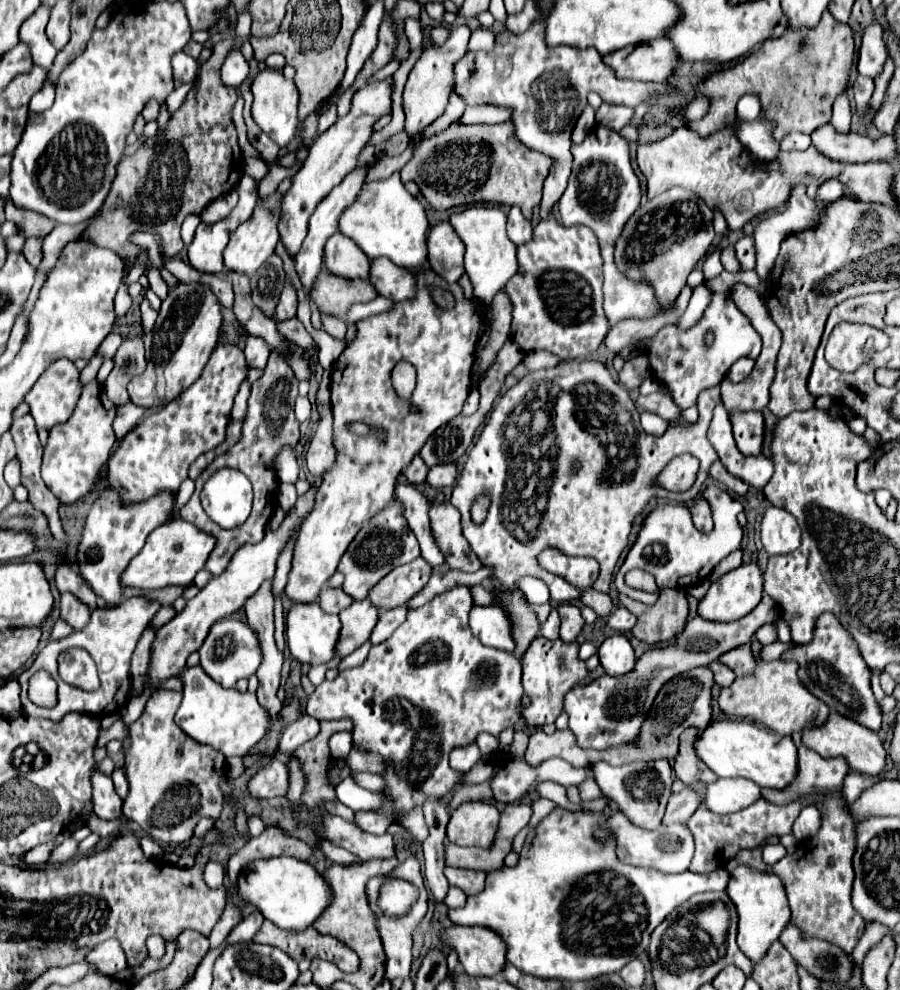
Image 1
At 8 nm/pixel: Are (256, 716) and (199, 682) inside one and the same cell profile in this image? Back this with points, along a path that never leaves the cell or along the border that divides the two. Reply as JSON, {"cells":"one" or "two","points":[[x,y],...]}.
{"cells":"one","points":[[228,702]]}

